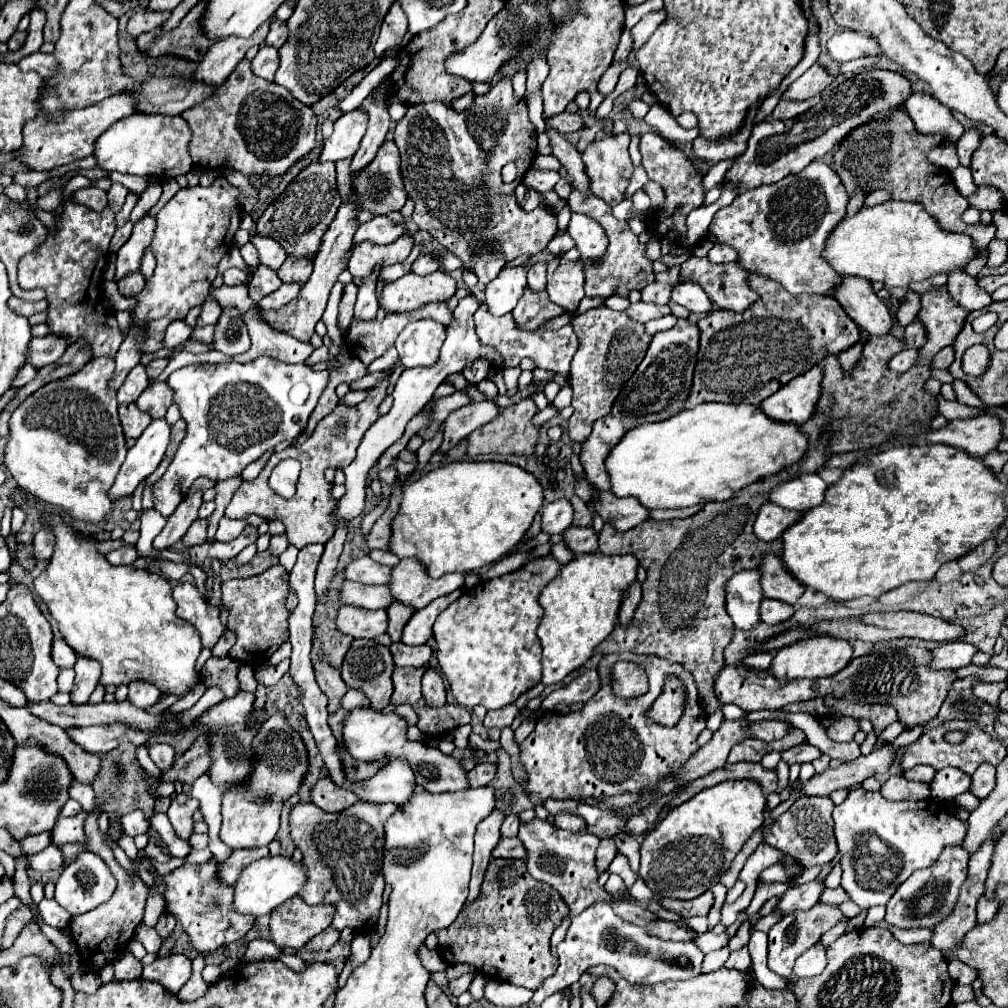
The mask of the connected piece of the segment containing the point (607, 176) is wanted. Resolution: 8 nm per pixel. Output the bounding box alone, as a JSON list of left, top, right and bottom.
[583,133,633,205]

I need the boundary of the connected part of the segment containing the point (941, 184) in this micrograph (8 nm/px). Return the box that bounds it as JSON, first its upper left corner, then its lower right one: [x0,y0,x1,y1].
[835,111,995,251]

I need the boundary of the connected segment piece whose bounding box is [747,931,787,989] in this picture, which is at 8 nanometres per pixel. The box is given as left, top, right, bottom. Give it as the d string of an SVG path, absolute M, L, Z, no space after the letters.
M751 933L747 949L751 953L751 971L755 979L767 989L787 989L787 979L771 973L767 967L767 933Z

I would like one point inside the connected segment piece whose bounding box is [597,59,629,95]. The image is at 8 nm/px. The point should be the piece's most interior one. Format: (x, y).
(607, 83)

